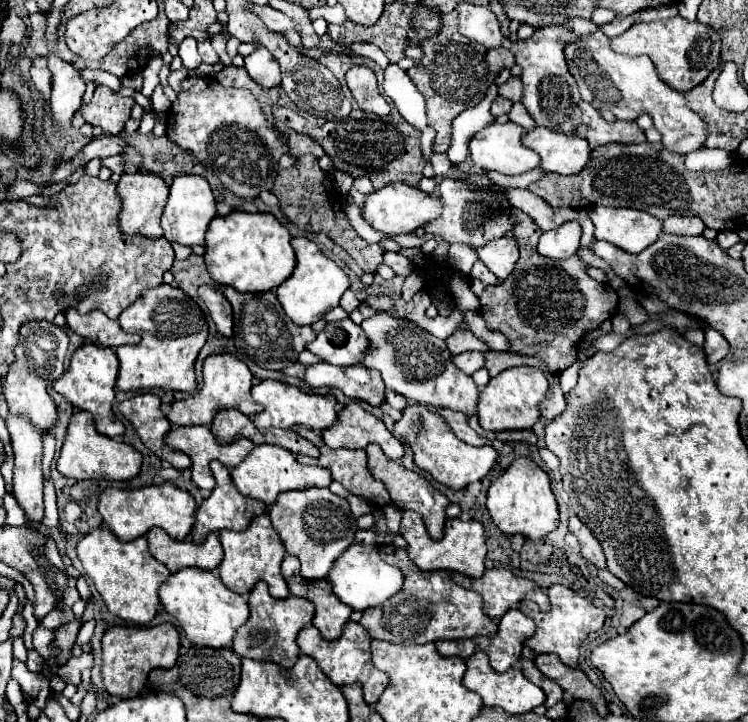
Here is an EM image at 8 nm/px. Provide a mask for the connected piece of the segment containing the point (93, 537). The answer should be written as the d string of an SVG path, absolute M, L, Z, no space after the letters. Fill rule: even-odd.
M95 528L77 544L77 556L109 612L135 624L149 624L155 618L159 610L157 590L171 572L149 554L145 536L133 542L121 542L111 530Z

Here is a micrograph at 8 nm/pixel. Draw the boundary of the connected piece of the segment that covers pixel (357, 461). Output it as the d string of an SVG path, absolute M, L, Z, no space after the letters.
M295 426L293 430L295 430L297 434L301 434L303 438L307 438L309 442L313 442L313 444L321 450L321 456L319 456L319 458L297 456L297 460L299 460L301 464L321 466L321 468L331 470L333 480L337 480L339 484L343 484L343 486L345 486L351 494L365 498L365 500L367 500L367 502L371 502L375 508L383 508L383 506L391 504L391 500L389 500L389 492L387 492L385 484L383 484L383 482L379 482L379 480L375 480L375 478L369 474L369 470L367 470L367 454L365 454L365 450L353 450L353 448L337 448L337 450L333 450L333 448L325 446L325 442L323 442L323 438L321 438L321 432L315 432L315 430L305 428L305 426Z

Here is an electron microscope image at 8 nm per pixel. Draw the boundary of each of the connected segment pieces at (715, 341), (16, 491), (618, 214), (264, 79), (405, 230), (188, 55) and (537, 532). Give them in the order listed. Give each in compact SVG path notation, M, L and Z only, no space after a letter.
M705 328L705 346L703 348L705 348L705 354L707 354L707 362L709 364L717 364L731 350L729 342L717 330L713 330L713 328Z
M7 416L7 430L11 432L11 442L13 442L13 452L15 452L15 470L13 470L13 496L23 508L27 516L29 528L37 530L35 524L43 520L43 478L41 478L41 452L43 452L43 438L41 434L25 420L19 416Z
M593 206L589 218L595 226L595 240L605 240L617 248L639 254L661 234L661 222L641 210Z
M261 46L253 54L245 56L245 70L263 88L273 88L273 86L281 84L279 64L265 46Z
M389 184L373 194L367 196L365 208L363 208L363 218L367 224L371 224L375 230L395 236L395 234L409 234L415 232L419 226L429 224L433 218L441 216L441 198L439 194L427 194L419 188L411 188L405 184Z
M185 38L179 44L179 56L181 56L183 66L187 70L195 70L195 68L201 66L201 56L197 52L197 40L193 40L193 38Z
M529 458L515 460L505 474L489 486L487 510L495 526L507 536L523 534L529 540L539 540L541 536L553 532L559 524L557 500L549 486L549 474Z

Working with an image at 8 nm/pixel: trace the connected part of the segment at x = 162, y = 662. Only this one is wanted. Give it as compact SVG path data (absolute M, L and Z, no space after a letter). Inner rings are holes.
M173 624L159 626L113 626L103 636L103 684L105 690L119 698L135 698L141 694L147 676L155 668L171 668L179 656L179 632Z

